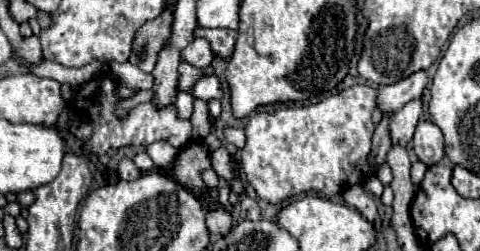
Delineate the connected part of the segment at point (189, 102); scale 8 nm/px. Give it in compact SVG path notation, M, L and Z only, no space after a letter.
M177 94L175 106L177 106L179 118L191 118L191 112L193 112L193 98L191 98L191 94Z

